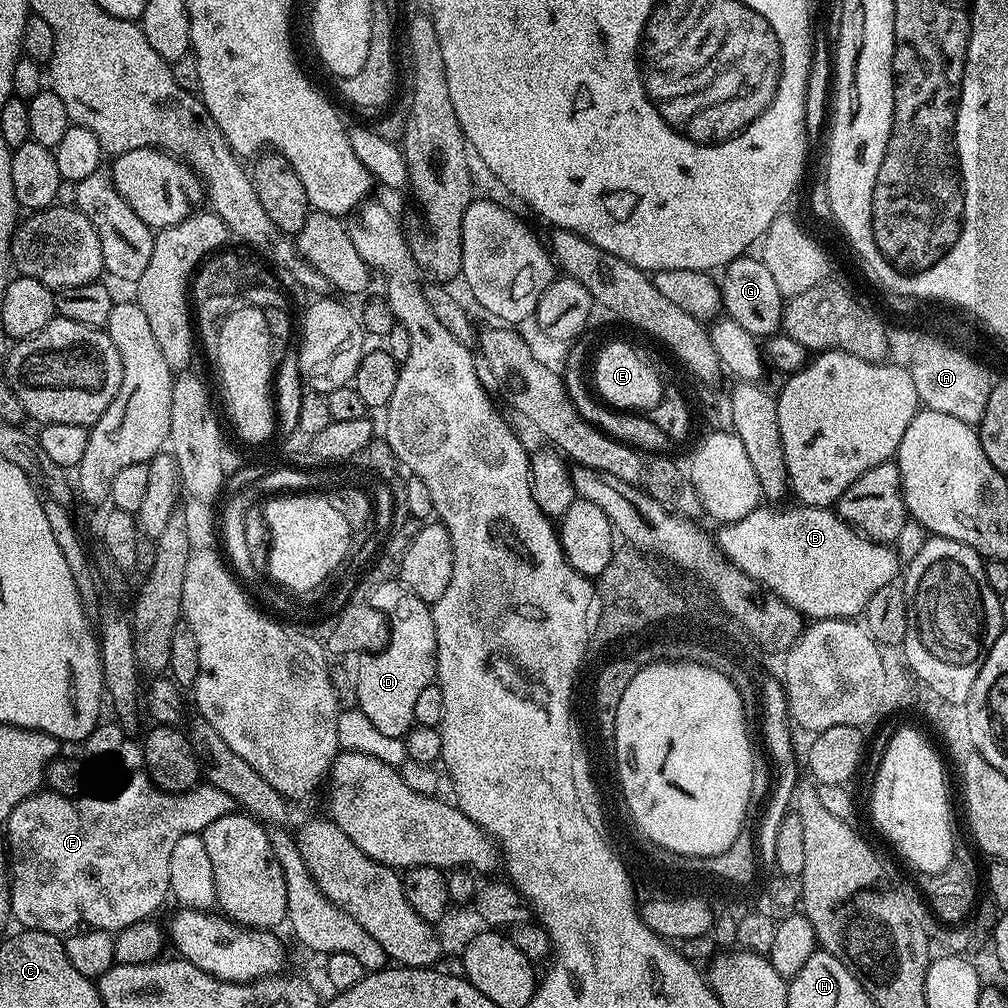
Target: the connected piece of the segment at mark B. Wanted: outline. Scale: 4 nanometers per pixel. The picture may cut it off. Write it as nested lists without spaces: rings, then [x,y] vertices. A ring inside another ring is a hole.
[[[761,506],[755,508],[750,514],[746,514],[746,518],[742,518],[738,522],[730,522],[723,525],[719,530],[720,533],[715,533],[714,539],[717,548],[723,552],[724,557],[735,566],[740,572],[745,572],[752,580],[756,581],[761,588],[773,592],[775,596],[784,600],[789,604],[795,612],[800,613],[801,616],[807,618],[809,621],[813,620],[847,620],[849,618],[856,618],[861,615],[866,606],[866,602],[870,602],[870,598],[877,590],[882,590],[882,586],[893,583],[897,579],[898,573],[901,571],[901,561],[896,559],[896,553],[887,544],[876,544],[873,540],[868,540],[866,537],[860,535],[856,529],[851,528],[844,520],[836,515],[835,511],[826,508],[810,508],[807,506],[795,506],[796,508],[784,508],[781,512],[775,512],[772,508]]]

